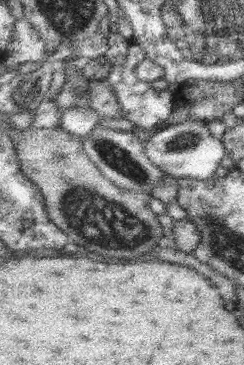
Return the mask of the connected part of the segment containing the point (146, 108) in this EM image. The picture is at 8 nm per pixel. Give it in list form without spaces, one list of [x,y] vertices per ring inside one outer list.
[[[135,41],[129,47],[127,58],[122,63],[112,64],[110,73],[105,79],[119,101],[124,116],[123,123],[140,126],[145,130],[169,120],[169,116],[173,114],[173,109],[177,108],[175,93],[171,93],[167,89],[155,90],[150,83],[137,77],[137,67],[147,58],[146,50]]]

